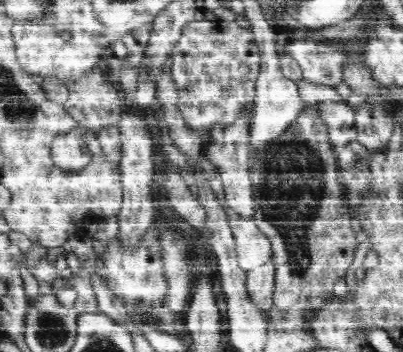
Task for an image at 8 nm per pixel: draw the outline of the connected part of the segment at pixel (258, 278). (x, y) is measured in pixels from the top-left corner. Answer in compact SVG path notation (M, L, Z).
M273 262L248 269L245 274L244 290L246 290L246 296L250 304L264 316L264 322L268 323L275 290Z

